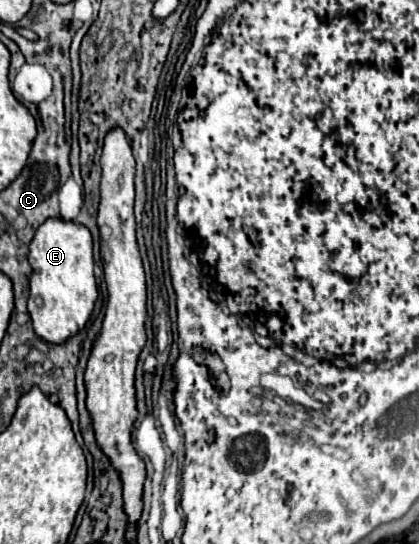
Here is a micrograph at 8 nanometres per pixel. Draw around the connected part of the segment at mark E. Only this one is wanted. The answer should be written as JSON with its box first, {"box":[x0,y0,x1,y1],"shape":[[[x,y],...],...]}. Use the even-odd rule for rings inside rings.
{"box":[29,219,97,345],"shape":[[[47,219],[35,233],[29,245],[29,263],[33,275],[29,281],[29,315],[35,333],[53,345],[63,345],[67,339],[85,329],[97,301],[97,283],[93,273],[93,243],[85,227],[63,219]],[[35,297],[43,297],[43,307],[35,307]]]}

